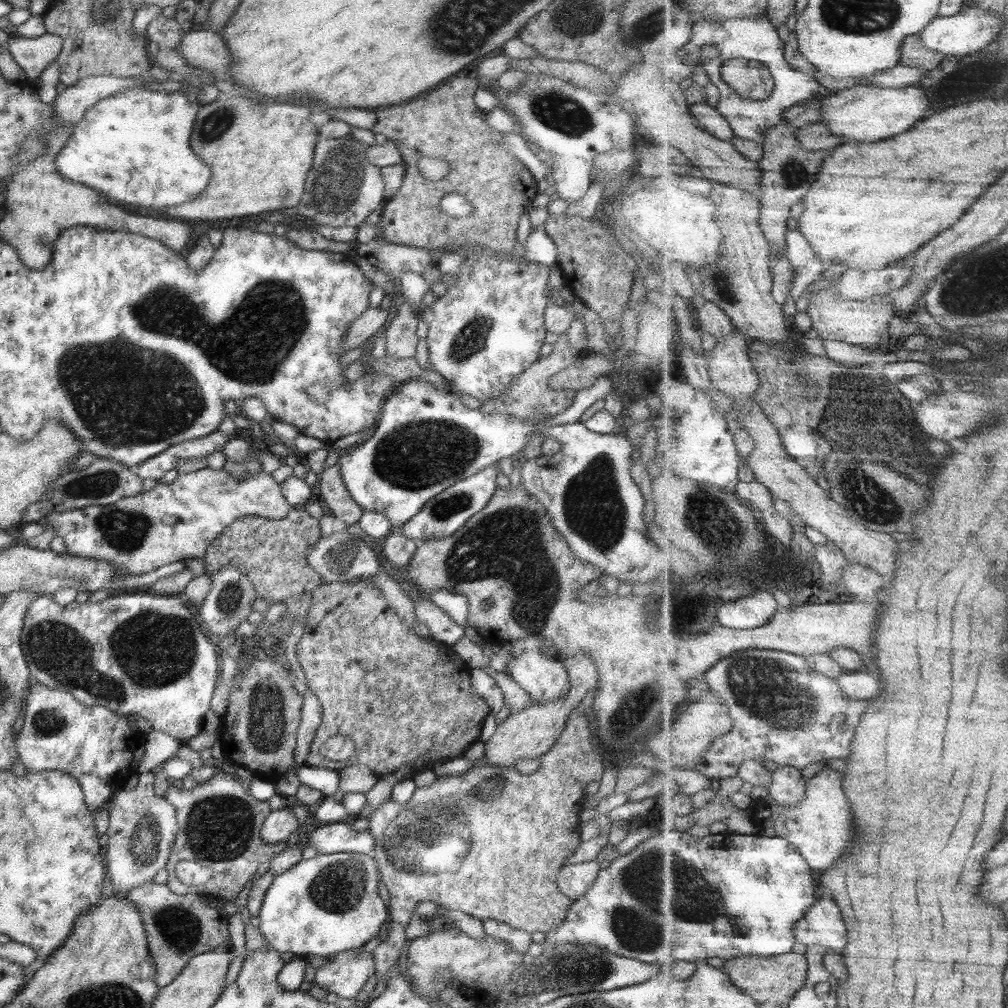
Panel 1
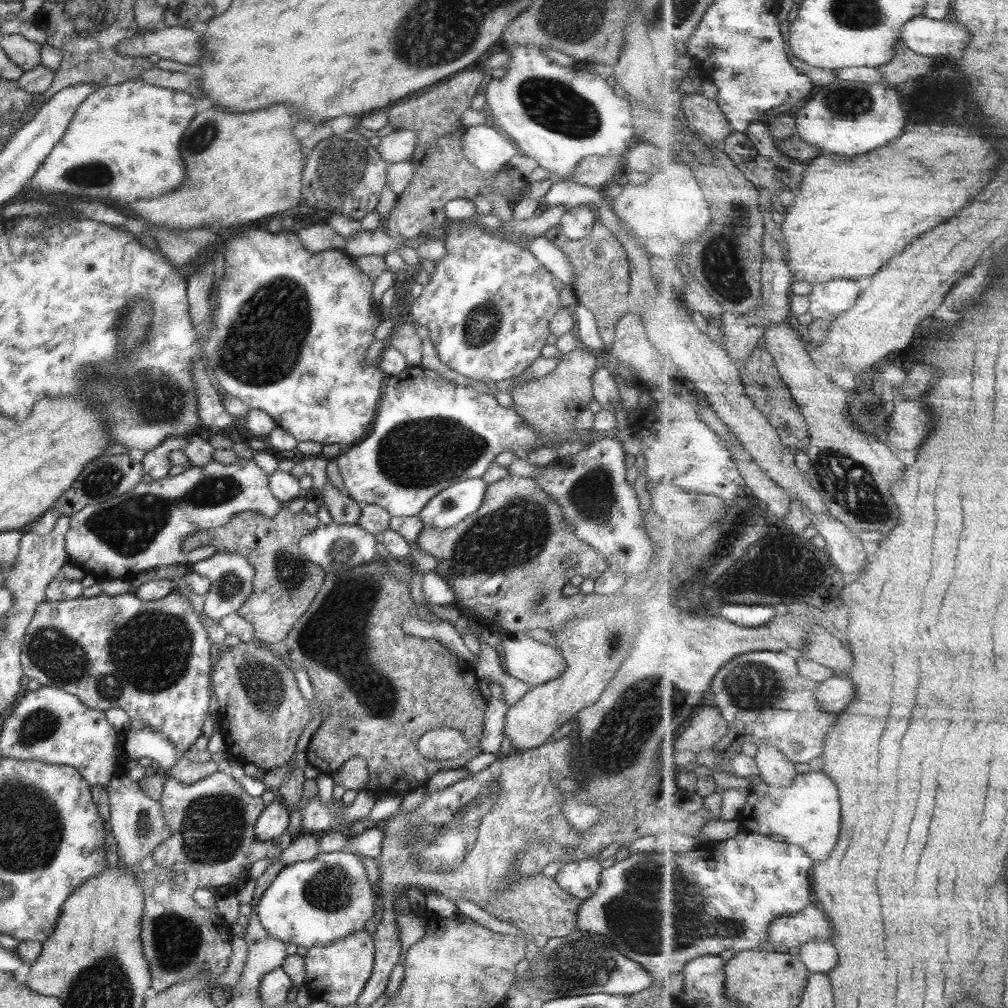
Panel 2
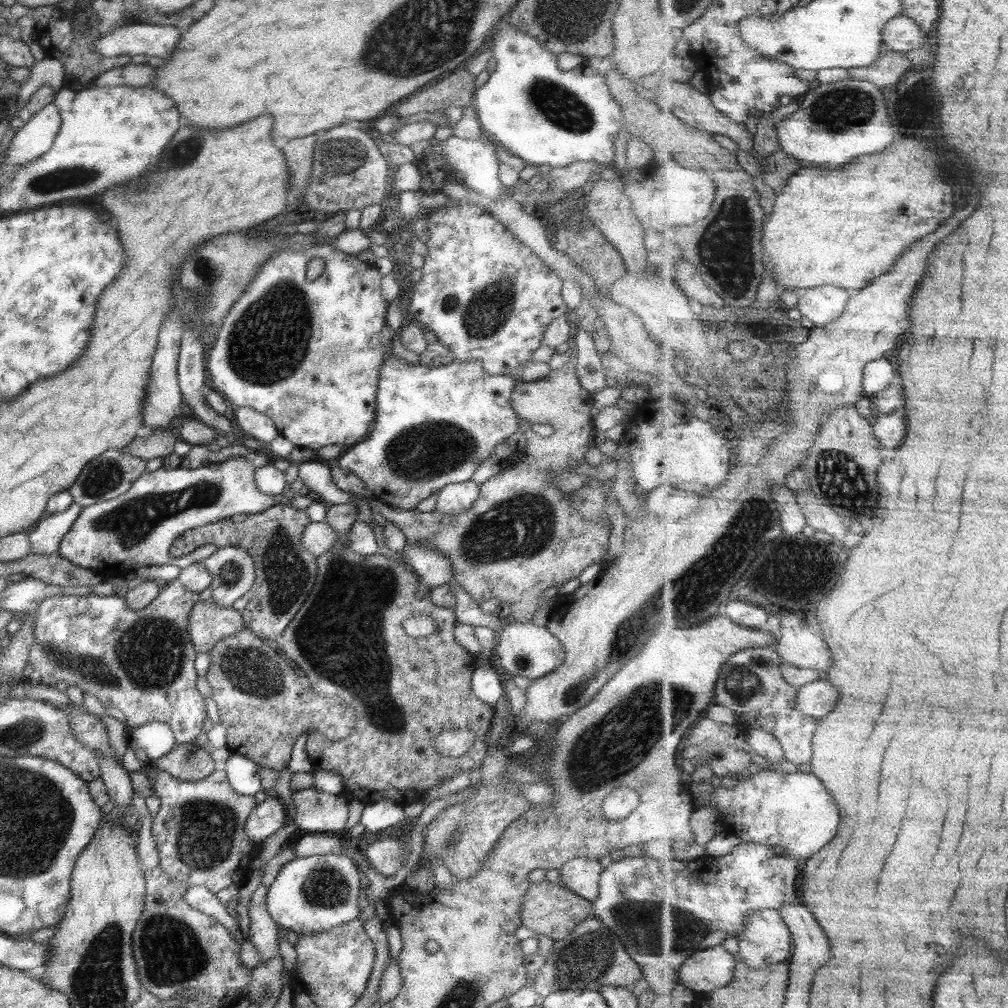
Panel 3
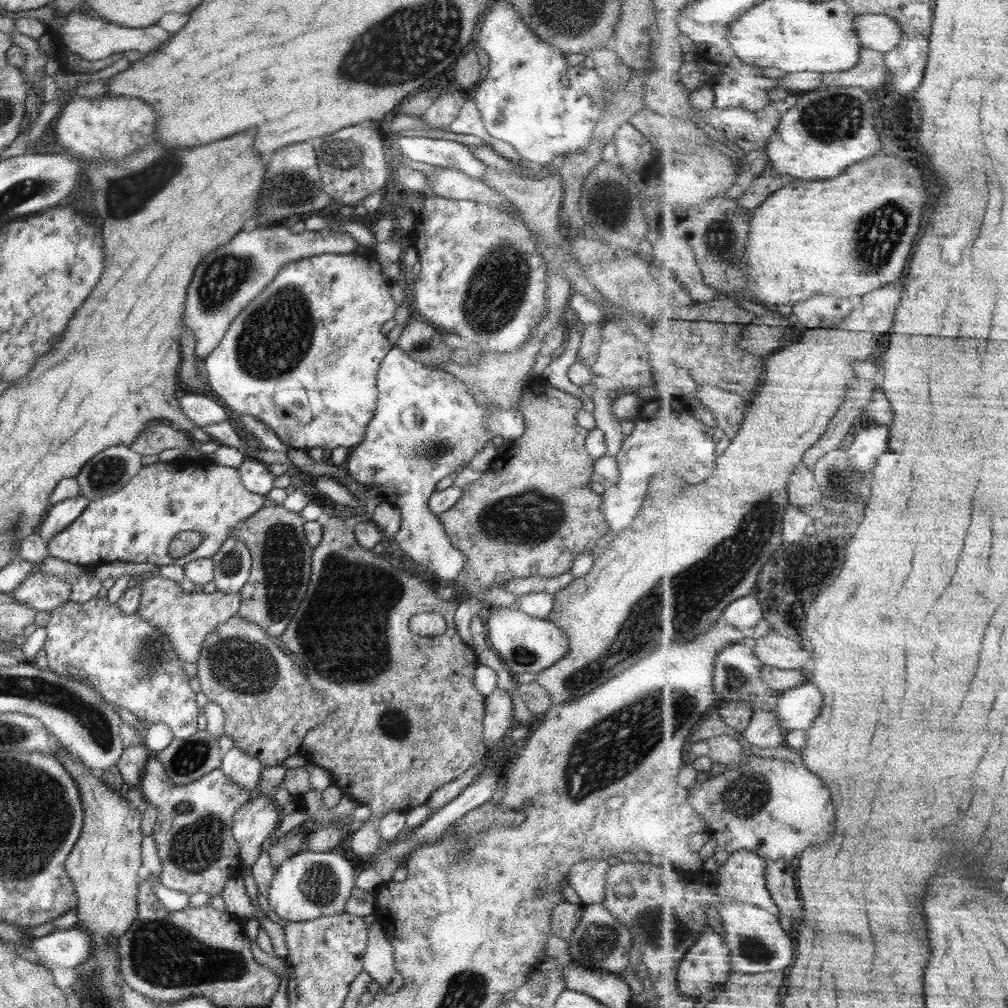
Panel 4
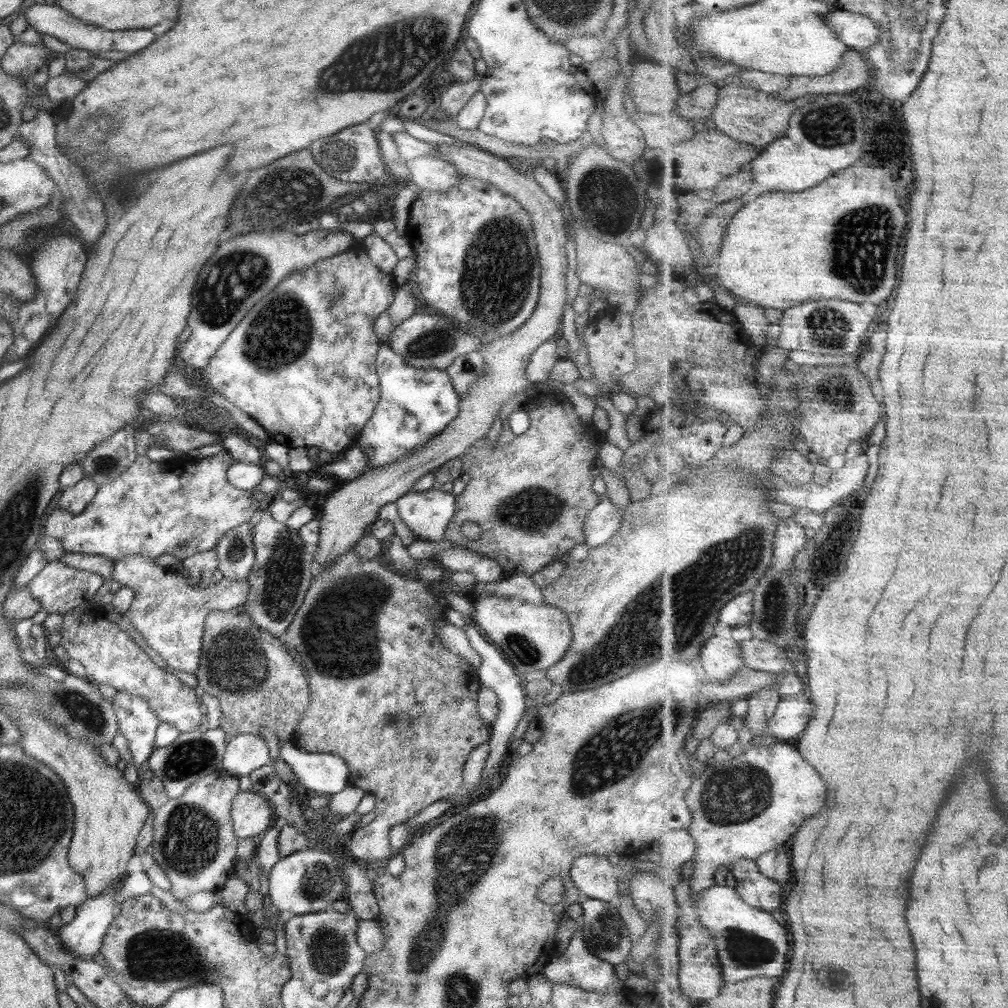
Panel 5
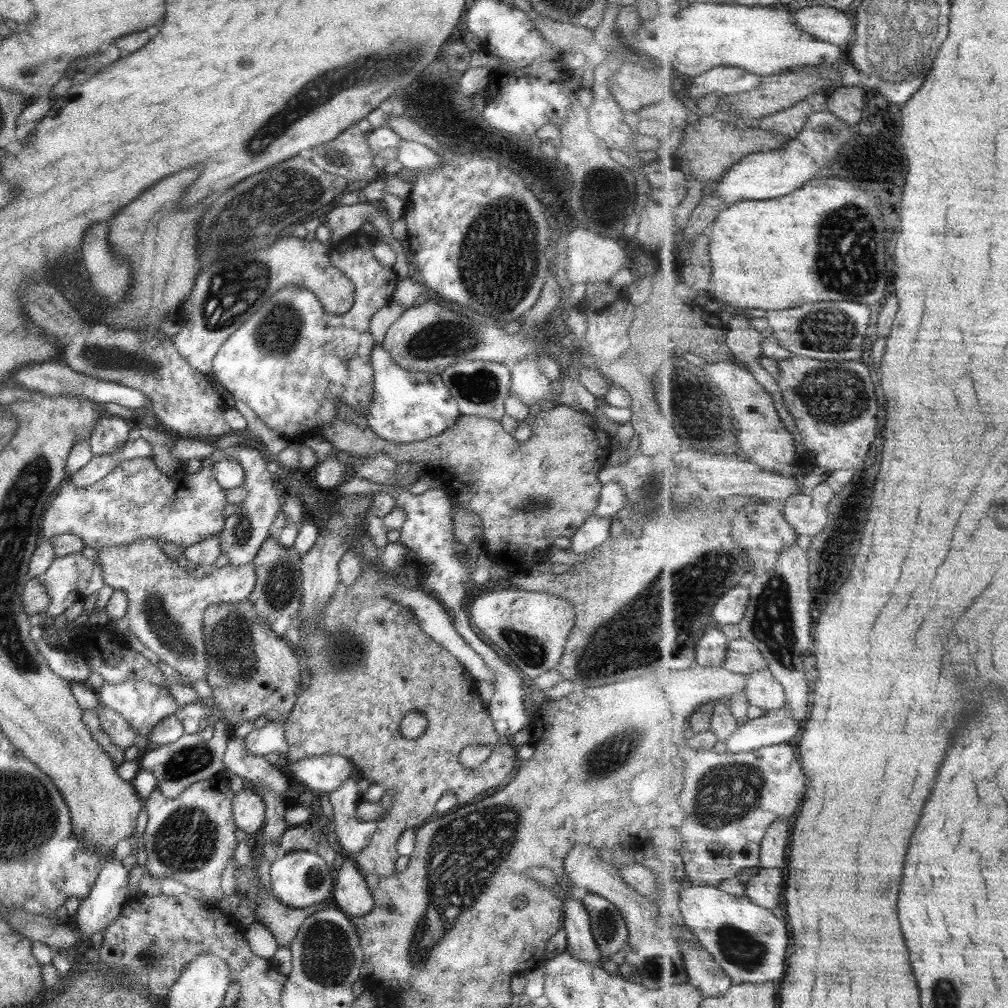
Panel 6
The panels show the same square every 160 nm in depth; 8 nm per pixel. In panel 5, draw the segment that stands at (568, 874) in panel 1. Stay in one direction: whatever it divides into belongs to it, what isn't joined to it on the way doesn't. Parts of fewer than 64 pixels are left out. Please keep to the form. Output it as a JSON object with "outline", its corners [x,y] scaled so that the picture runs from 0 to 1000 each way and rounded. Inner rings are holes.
{"outline":[[[590,848],[573,849],[564,862],[565,874],[577,891],[600,896],[614,889],[610,868],[611,859]]]}

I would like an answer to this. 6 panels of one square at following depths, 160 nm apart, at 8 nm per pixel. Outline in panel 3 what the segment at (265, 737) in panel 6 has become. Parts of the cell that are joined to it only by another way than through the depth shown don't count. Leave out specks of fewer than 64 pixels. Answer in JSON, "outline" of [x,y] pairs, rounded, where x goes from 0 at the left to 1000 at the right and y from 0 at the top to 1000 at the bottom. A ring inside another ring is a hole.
{"outline":[[[228,748],[219,760],[227,780],[241,790],[251,790],[258,783],[259,767],[252,755]]]}

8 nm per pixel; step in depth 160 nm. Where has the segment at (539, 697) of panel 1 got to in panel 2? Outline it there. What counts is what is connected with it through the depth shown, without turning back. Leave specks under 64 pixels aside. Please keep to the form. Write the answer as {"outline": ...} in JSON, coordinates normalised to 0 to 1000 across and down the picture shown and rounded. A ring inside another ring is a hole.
{"outline":[[[497,627],[496,635],[499,638],[500,651],[496,655],[499,667],[511,675],[520,677],[523,682],[541,679],[543,676],[551,675],[559,669],[561,656],[552,642],[535,638],[521,627],[511,627],[503,630]]]}

